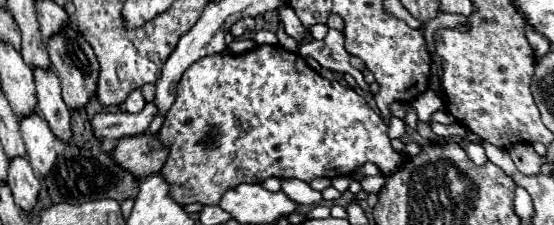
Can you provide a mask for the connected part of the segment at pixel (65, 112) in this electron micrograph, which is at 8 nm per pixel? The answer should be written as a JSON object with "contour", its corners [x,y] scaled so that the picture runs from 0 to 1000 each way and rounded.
{"contour":[[[61,307],[65,351],[65,422],[69,422],[69,484],[83,547],[90,556],[94,591],[123,636],[130,609],[126,573],[126,484],[112,449],[112,396],[101,324],[94,307]]]}

